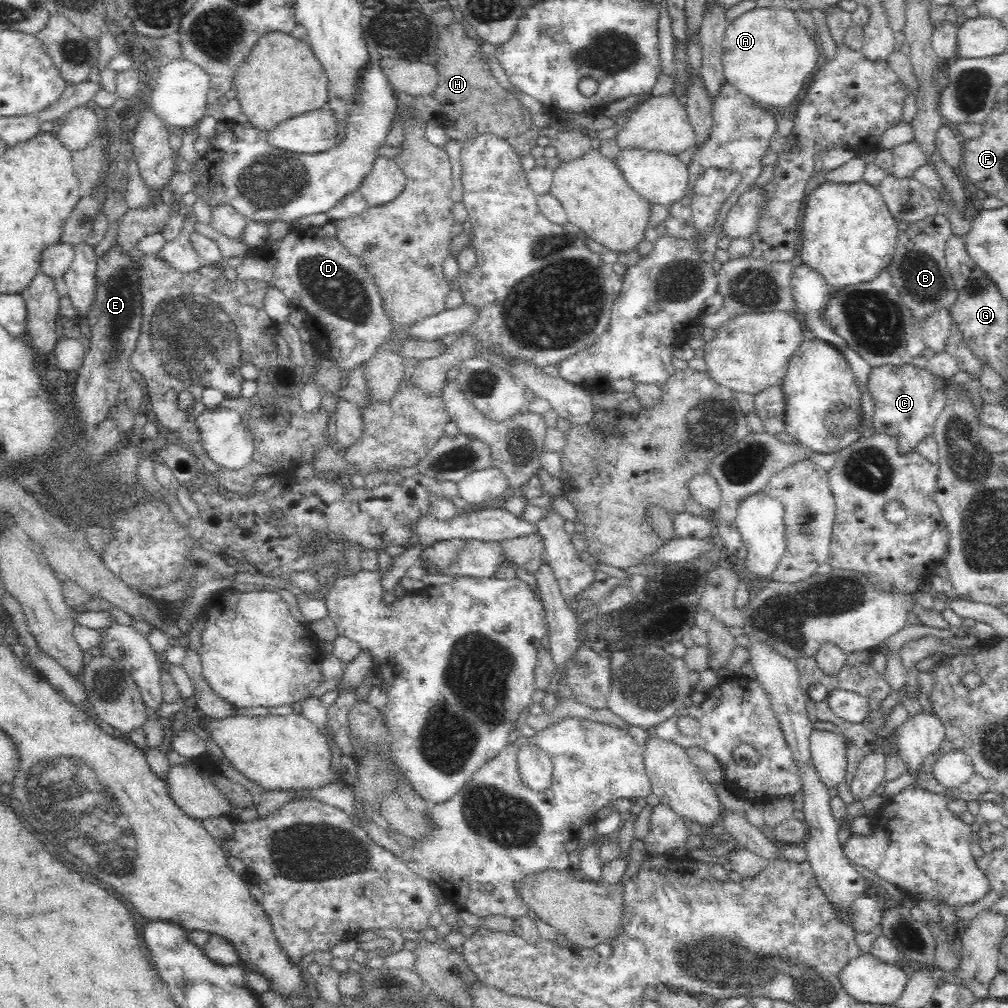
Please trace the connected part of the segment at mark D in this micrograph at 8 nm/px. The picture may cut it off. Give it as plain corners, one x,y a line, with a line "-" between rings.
331,220
322,226
292,228
280,242
270,243
269,241
259,247
250,247
236,272
238,279
254,279
279,288
289,300
289,304
303,312
305,328
313,334
315,347
318,348
321,356
332,359
338,370
348,373
360,368
364,362
368,362
374,356
380,346
394,342
396,338
441,340
446,334
460,333
475,317
475,309
462,304
456,308
446,308
438,314
422,318
407,327
396,325
392,321
392,317
388,315
388,311
384,309
384,301
374,278
366,271
362,260
352,256
340,244
337,239
336,227

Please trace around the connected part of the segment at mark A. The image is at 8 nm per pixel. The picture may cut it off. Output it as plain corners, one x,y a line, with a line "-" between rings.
776,6
756,7
728,22
721,44
721,63
728,84
756,103
786,108
802,95
804,83
810,80
822,59
814,37
800,25
795,12

